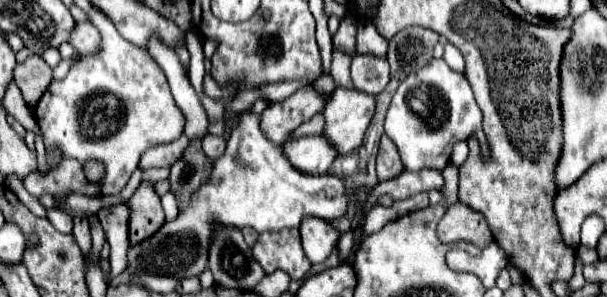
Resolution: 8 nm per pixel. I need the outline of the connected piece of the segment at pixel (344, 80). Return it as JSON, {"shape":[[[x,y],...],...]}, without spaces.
{"shape":[[[332,51],[332,79],[336,83],[336,87],[354,87],[352,79],[350,79],[350,59],[348,55],[340,53],[340,51]]]}

